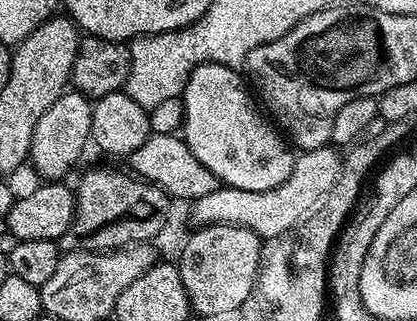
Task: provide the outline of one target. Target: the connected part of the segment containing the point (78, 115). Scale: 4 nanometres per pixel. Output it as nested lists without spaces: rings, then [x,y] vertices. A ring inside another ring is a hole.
[[[63,92],[36,120],[36,132],[32,132],[29,165],[34,165],[42,180],[62,180],[65,174],[78,162],[78,157],[85,152],[91,141],[93,105],[91,99],[77,92]]]

